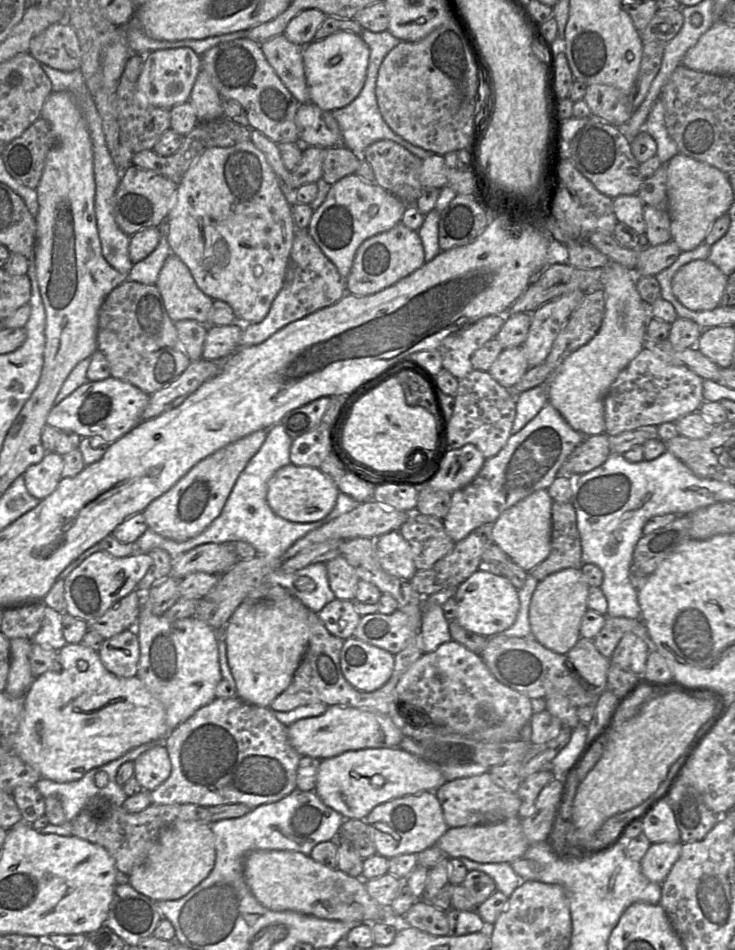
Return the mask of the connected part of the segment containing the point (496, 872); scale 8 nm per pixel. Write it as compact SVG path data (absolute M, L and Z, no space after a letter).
M466 857L460 859L468 871L477 870L488 874L495 882L497 890L510 897L523 880L515 873L510 863L479 863Z

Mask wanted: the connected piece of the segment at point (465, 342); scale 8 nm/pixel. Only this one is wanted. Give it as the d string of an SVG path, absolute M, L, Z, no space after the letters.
M489 315L448 335L438 347L443 368L458 380L472 370L471 356L487 341L495 338L505 315Z

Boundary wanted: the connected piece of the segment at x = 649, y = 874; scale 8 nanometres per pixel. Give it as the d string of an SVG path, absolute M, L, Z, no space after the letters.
M682 842L651 844L640 861L644 876L654 883L662 884L678 860L682 844Z

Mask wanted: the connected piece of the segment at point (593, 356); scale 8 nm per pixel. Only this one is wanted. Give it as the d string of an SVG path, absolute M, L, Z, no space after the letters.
M610 260L604 266L601 288L605 292L605 311L596 335L585 345L573 352L549 375L546 382L548 402L562 415L576 431L588 437L605 432L604 398L619 373L641 352L646 345L646 327L650 307L642 300L637 288L635 275L618 262Z

